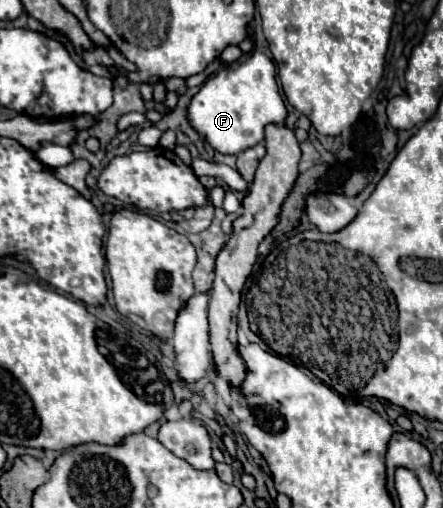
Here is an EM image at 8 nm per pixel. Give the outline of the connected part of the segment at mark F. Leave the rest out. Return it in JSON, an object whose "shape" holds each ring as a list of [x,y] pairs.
{"shape":[[[252,52],[244,60],[238,60],[236,64],[222,70],[222,74],[218,72],[212,78],[208,78],[188,104],[188,124],[200,136],[204,136],[204,140],[220,154],[240,154],[242,150],[262,142],[264,140],[264,126],[270,122],[284,124],[286,114],[288,112],[286,112],[284,100],[282,100],[278,84],[276,84],[276,68],[274,68],[272,60],[262,52]]]}

